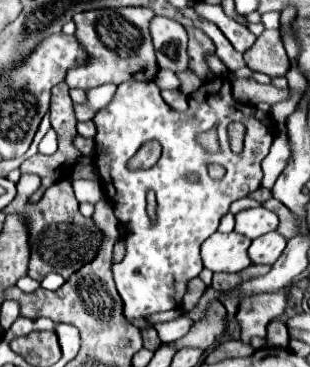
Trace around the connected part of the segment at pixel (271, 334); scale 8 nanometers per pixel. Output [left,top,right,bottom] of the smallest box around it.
[267,320,289,348]

